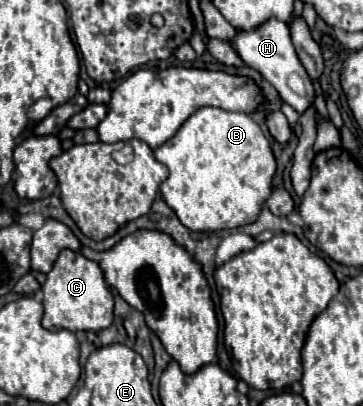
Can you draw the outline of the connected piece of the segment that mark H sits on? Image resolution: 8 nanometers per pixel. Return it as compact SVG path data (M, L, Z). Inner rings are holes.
M270 18L270 20L266 20L262 26L258 26L252 32L250 30L236 30L236 36L230 40L230 46L236 50L236 54L242 58L242 62L246 66L258 70L278 90L278 94L282 96L282 100L286 104L290 104L296 112L302 114L310 106L310 102L314 98L314 88L312 88L312 82L310 82L306 70L302 68L302 64L300 64L300 60L296 56L296 50L292 46L290 30L288 30L286 22ZM292 72L296 72L302 78L302 82L304 82L304 94L302 96L296 94L296 92L292 92L290 86L288 86L288 78L290 78Z

